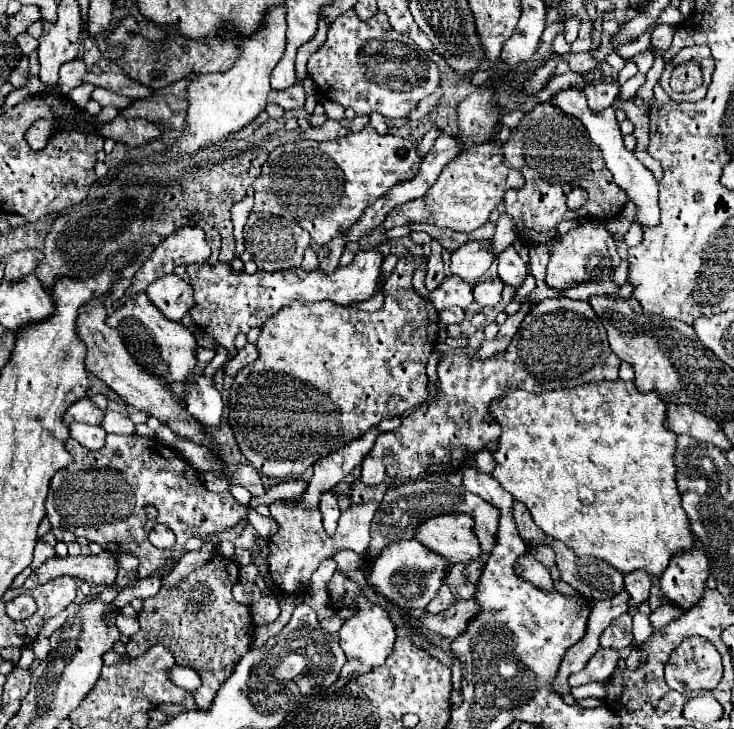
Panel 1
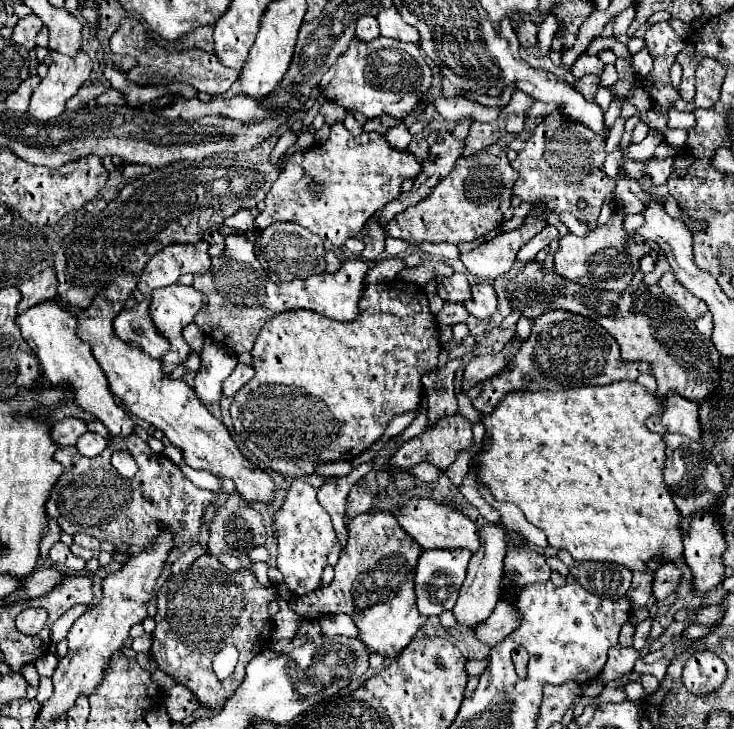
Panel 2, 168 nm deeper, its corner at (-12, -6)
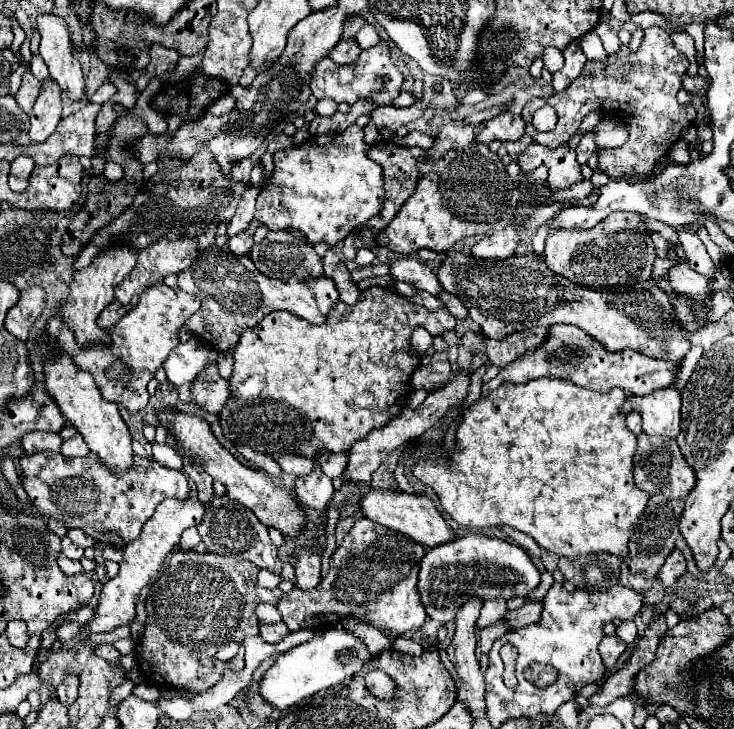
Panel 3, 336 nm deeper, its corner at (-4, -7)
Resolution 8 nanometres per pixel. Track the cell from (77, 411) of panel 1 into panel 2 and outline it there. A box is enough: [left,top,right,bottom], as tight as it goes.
[50,418,86,446]

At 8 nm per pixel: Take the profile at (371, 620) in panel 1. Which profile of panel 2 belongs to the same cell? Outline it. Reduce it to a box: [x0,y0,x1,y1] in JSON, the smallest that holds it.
[290,512,426,658]

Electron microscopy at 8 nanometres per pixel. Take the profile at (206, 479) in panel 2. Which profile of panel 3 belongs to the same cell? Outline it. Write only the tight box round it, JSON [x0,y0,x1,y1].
[152,443,184,471]

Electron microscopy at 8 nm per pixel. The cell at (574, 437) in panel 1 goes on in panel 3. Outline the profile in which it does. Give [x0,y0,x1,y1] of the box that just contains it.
[414,379,650,561]

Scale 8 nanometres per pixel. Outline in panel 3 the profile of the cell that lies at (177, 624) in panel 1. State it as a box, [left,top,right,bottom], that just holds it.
[136,551,278,693]

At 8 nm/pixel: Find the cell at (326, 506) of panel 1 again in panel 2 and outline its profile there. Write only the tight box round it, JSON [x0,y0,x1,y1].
[316,466,364,546]

